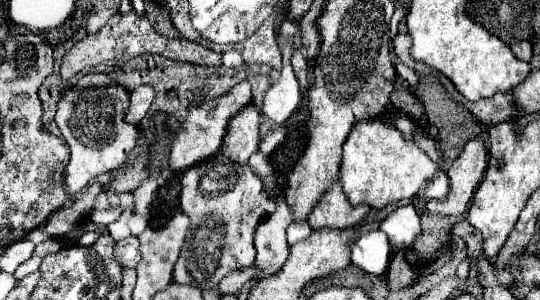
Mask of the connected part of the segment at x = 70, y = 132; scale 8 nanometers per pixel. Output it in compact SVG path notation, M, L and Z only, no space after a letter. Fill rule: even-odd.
M88 73L84 77L78 77L76 85L72 85L62 99L58 101L58 111L56 111L56 125L62 133L62 137L66 139L66 143L70 145L70 163L66 165L64 171L64 181L66 181L66 193L74 195L80 189L84 189L96 175L100 173L108 173L118 169L126 157L130 155L130 151L136 145L138 139L138 129L134 125L128 125L124 121L124 115L128 113L128 91L118 85L112 77L108 77L106 73Z

